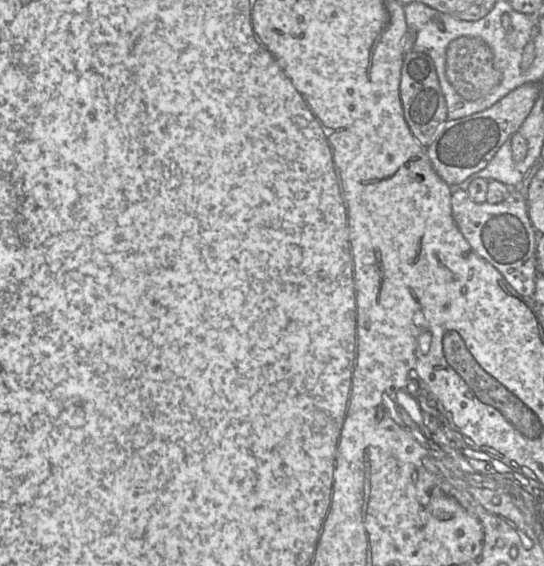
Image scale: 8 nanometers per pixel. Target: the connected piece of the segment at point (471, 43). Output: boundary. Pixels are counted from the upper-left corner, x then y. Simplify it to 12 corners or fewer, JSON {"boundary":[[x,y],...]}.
{"boundary":[[480,38],[446,51],[446,76],[467,101],[490,93],[501,75]]}

